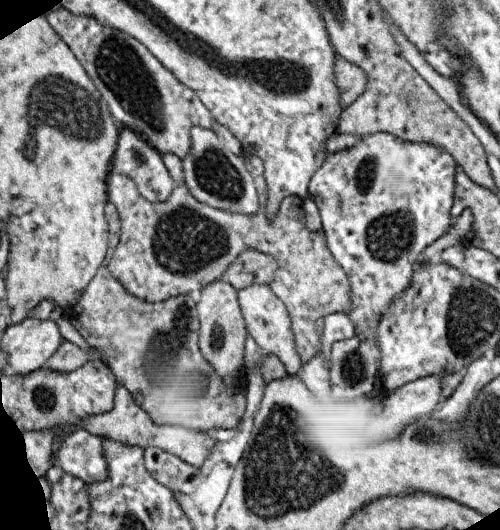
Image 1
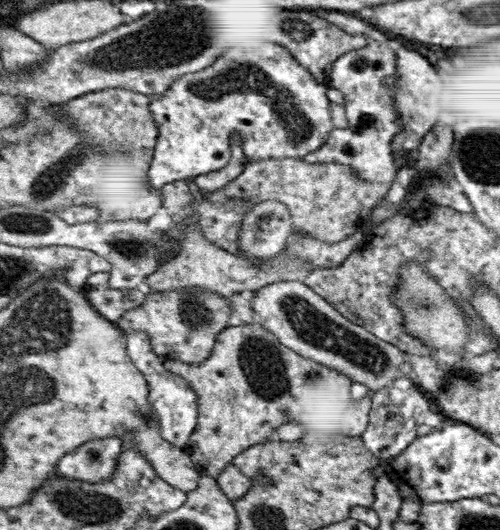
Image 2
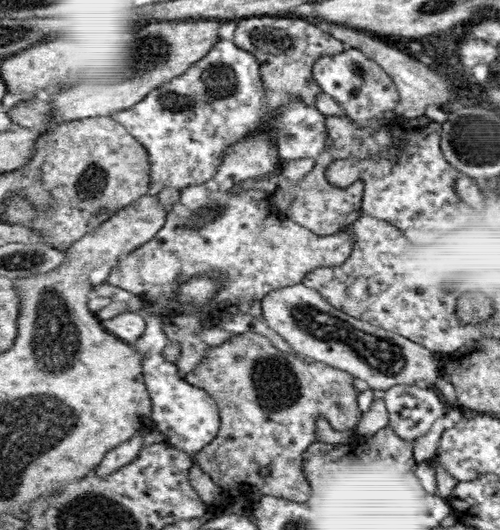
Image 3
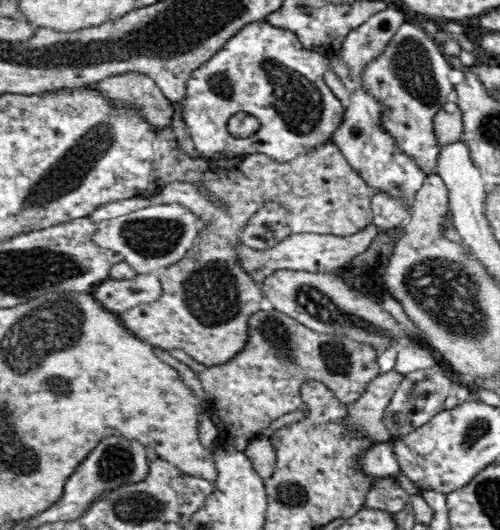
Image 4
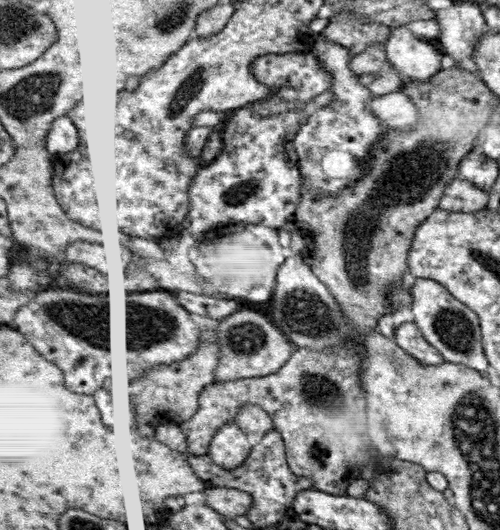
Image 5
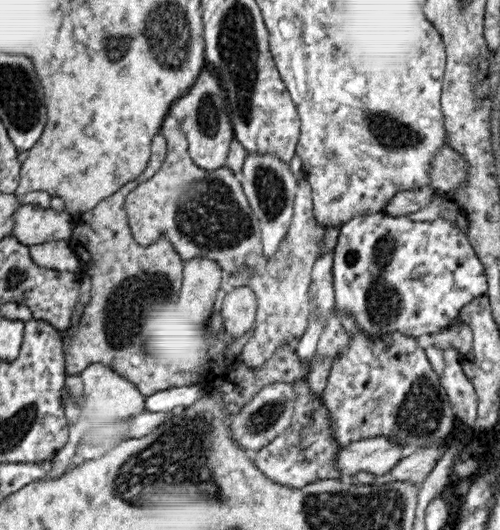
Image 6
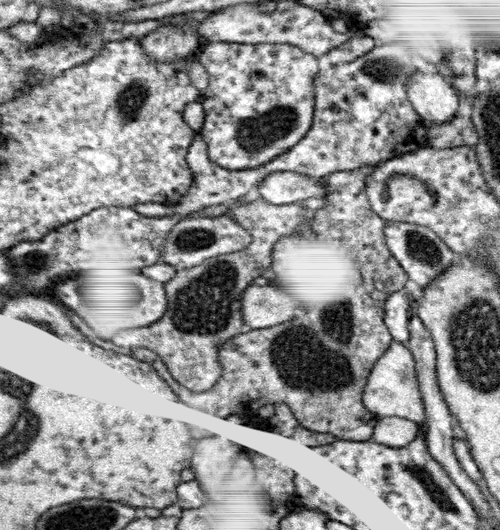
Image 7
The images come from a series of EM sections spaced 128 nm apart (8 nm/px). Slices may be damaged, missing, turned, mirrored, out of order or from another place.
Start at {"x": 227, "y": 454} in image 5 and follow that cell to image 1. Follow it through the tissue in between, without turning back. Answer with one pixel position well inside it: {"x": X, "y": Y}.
{"x": 30, "y": 344}

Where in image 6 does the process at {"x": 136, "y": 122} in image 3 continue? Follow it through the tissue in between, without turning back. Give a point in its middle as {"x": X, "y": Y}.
{"x": 395, "y": 275}

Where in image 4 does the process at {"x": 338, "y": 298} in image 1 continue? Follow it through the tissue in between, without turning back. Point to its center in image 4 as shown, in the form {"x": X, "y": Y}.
{"x": 208, "y": 299}

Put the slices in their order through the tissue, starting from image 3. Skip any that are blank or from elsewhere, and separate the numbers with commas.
3, 2, 4, 1, 6, 7, 5

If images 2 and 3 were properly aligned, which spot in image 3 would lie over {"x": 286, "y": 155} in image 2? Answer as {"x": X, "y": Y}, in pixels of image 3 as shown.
{"x": 276, "y": 160}

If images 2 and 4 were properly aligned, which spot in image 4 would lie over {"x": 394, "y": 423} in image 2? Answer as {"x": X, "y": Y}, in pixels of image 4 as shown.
{"x": 414, "y": 403}

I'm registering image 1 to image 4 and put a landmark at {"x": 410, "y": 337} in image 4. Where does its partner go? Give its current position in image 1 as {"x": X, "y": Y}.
{"x": 231, "y": 440}

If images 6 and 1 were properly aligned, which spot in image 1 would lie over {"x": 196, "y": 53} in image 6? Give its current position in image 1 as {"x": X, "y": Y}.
{"x": 97, "y": 109}

